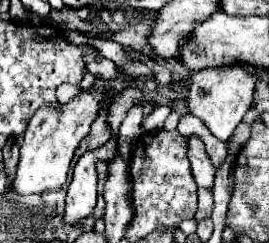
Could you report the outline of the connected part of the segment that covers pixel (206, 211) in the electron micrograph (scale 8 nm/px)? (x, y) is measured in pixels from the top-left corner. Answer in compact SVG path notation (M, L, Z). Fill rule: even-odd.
M198 187L198 209L196 209L194 219L200 221L200 219L210 217L212 215L212 207L214 207L212 191L210 189L204 189L204 187Z

